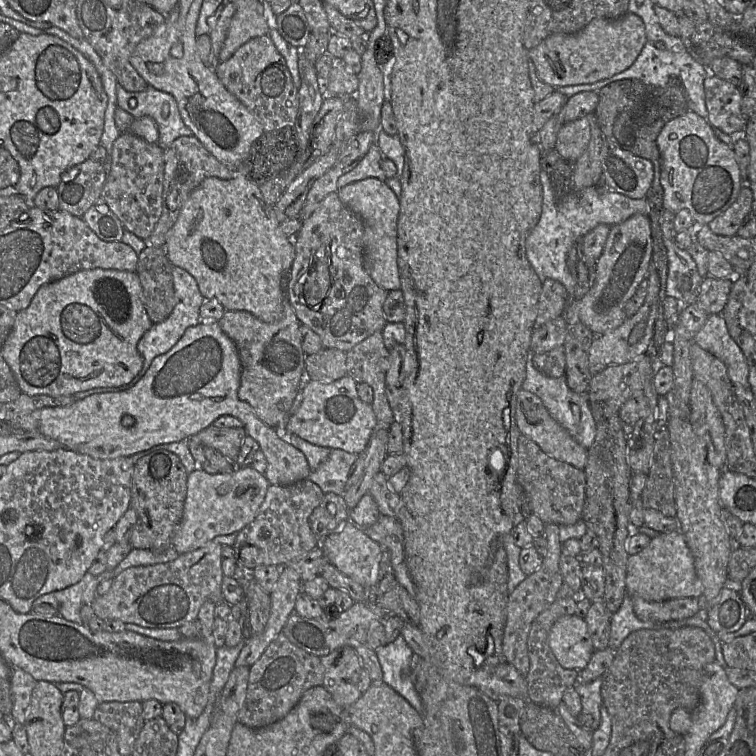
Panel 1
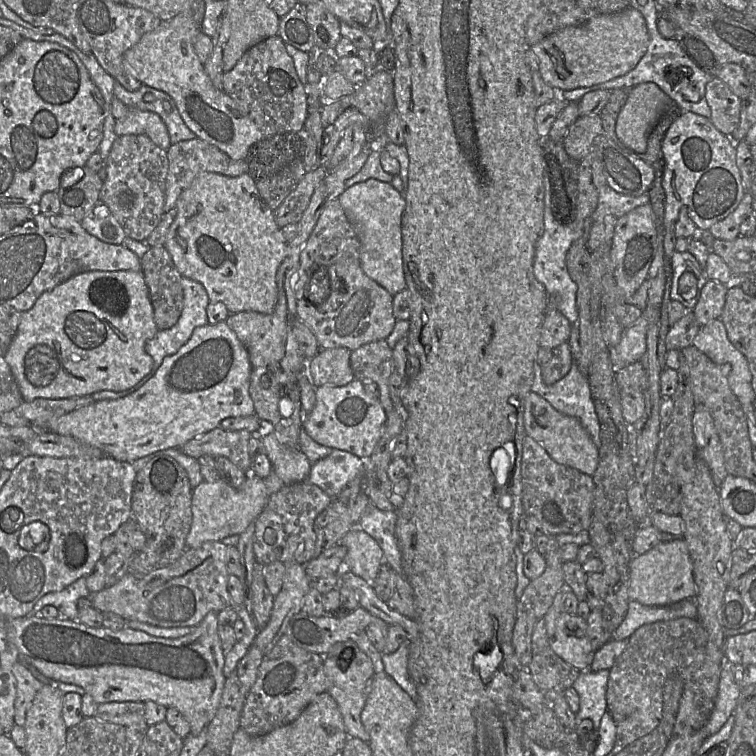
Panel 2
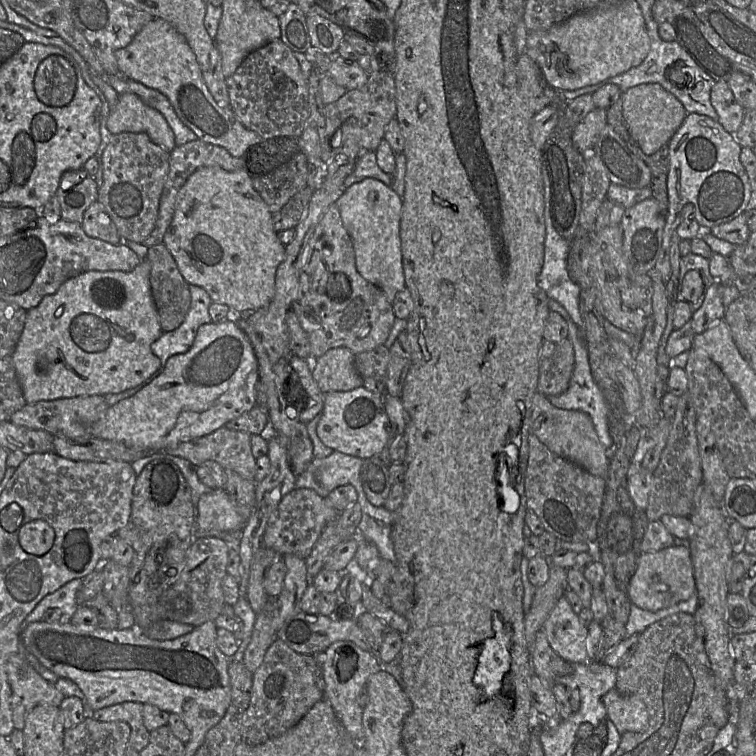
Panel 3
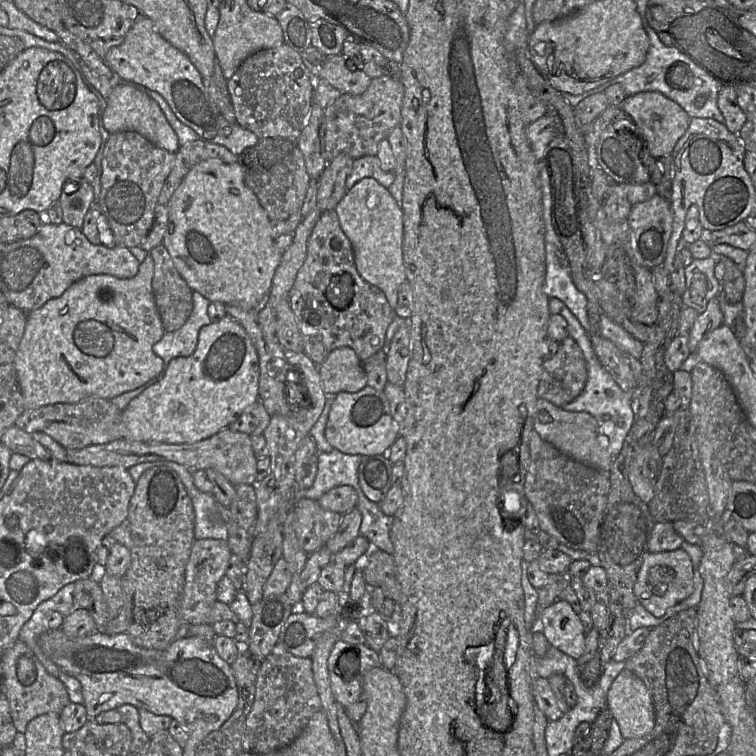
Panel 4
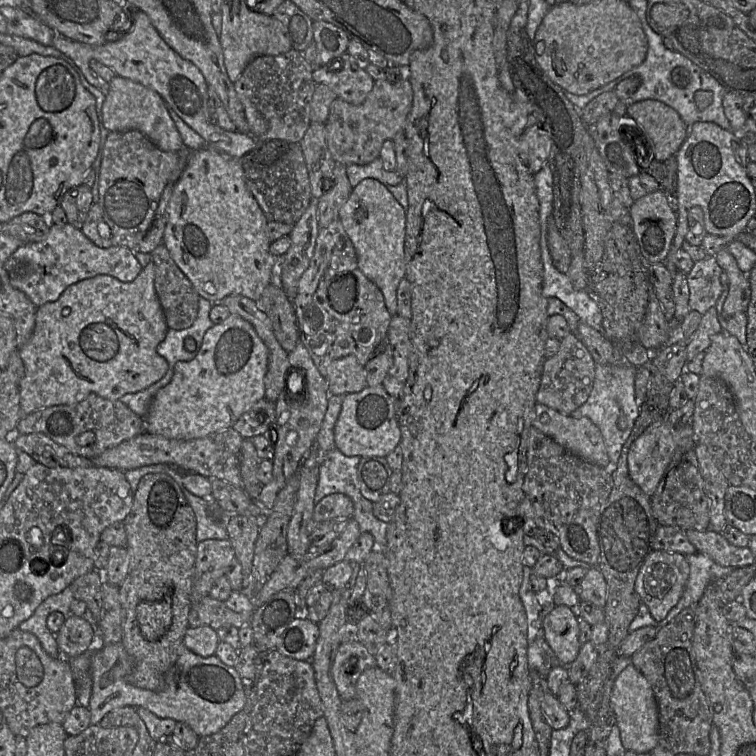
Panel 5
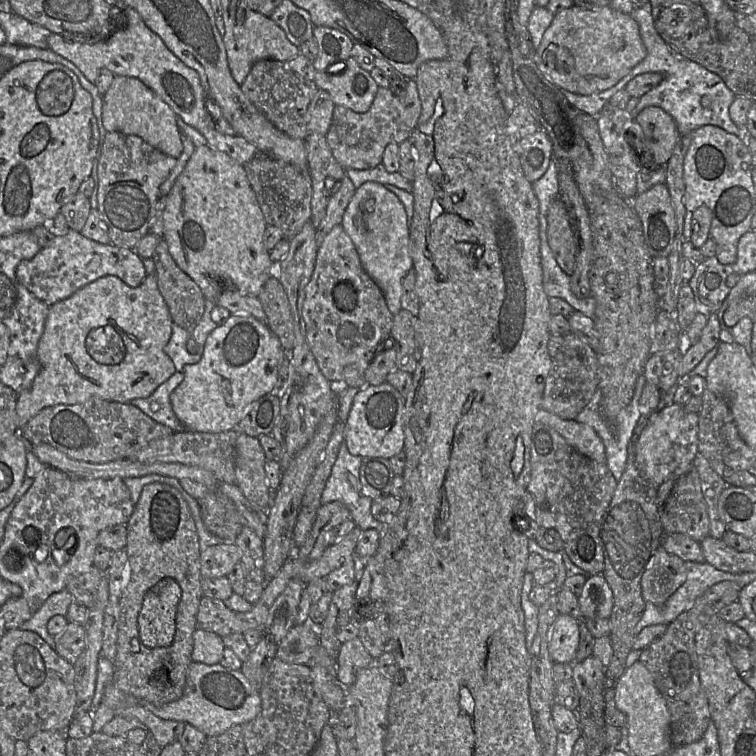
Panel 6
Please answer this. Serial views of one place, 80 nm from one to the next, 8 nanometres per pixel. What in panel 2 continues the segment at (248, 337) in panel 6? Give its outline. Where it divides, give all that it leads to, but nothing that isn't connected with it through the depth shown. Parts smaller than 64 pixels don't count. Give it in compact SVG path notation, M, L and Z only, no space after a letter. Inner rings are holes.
M226 322L196 327L190 339L173 355L166 356L154 375L134 392L112 400L96 400L47 423L47 431L70 436L100 449L118 461L133 462L168 448L180 448L192 438L202 435L229 417L255 414L249 394L251 363L244 345Z

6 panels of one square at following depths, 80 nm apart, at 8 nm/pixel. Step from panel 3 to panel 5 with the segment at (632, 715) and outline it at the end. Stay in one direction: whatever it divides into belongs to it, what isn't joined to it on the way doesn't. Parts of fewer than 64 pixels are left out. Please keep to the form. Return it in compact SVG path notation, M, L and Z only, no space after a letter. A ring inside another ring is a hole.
M630 664L614 680L611 707L626 751L647 753L658 743L659 713L653 689L636 667Z

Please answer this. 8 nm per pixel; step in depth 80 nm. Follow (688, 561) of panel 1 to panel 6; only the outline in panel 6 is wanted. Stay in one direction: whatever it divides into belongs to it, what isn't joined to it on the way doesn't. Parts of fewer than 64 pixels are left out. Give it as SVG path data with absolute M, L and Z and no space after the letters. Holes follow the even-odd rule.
M660 545L641 578L643 598L646 603L663 607L685 580L685 561L675 554L668 553Z

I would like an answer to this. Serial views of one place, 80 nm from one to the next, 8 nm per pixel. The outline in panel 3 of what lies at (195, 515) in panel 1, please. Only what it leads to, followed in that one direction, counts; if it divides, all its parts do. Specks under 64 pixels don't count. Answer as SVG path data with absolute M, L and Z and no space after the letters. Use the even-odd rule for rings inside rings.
M210 489L201 495L196 506L195 537L218 537L219 534L228 532L241 533L246 522L225 489Z

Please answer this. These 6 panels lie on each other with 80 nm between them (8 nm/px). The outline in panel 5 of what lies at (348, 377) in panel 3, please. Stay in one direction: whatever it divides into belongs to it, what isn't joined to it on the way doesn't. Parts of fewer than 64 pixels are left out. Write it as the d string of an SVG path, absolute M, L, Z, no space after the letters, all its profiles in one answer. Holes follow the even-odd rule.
M353 355L334 360L328 368L326 381L329 393L340 396L360 392L368 386L365 367Z

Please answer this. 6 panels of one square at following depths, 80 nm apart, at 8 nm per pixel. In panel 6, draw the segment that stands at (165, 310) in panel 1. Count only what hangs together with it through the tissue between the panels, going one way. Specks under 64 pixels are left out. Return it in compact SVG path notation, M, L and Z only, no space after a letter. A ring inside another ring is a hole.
M164 238L153 255L158 290L173 323L192 331L204 313L205 297L199 286L178 266Z

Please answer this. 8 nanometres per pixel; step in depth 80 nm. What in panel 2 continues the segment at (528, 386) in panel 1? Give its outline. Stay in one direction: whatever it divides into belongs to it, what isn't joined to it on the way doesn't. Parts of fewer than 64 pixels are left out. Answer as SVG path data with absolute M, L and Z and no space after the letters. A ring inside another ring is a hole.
M535 361L533 365L534 379L531 391L544 398L556 411L579 420L581 425L589 434L593 443L600 447L600 425L595 412L594 404L591 398L588 375L584 375L578 369L578 366L572 362L568 373L557 382L547 385L543 382L541 376L541 365Z

